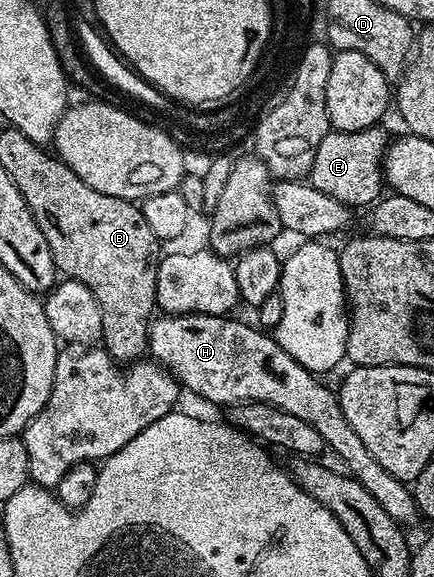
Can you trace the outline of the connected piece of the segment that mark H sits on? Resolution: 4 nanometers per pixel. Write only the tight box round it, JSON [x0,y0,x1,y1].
[146,314,418,524]

